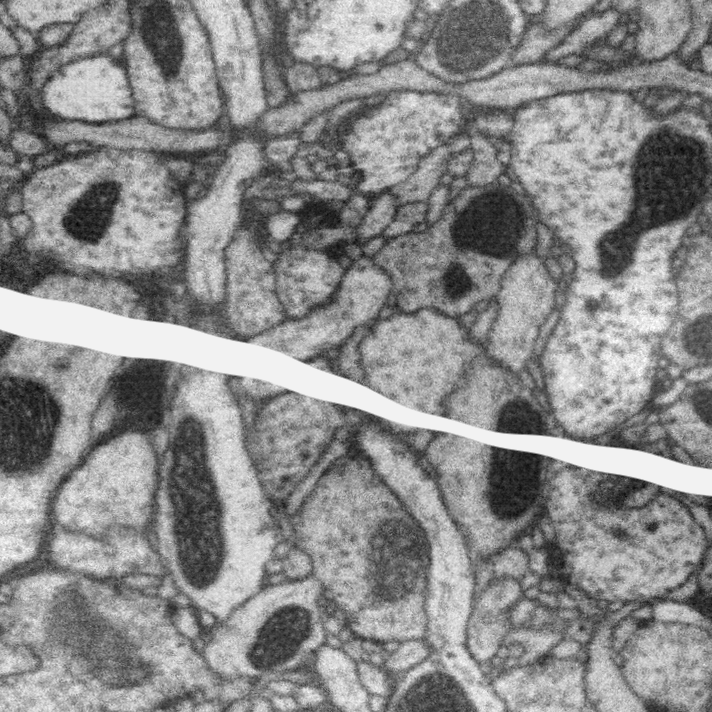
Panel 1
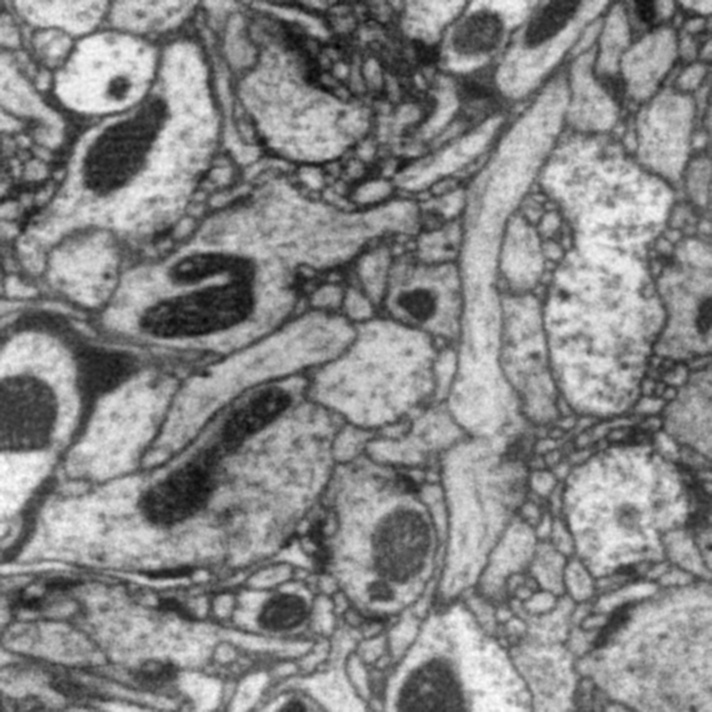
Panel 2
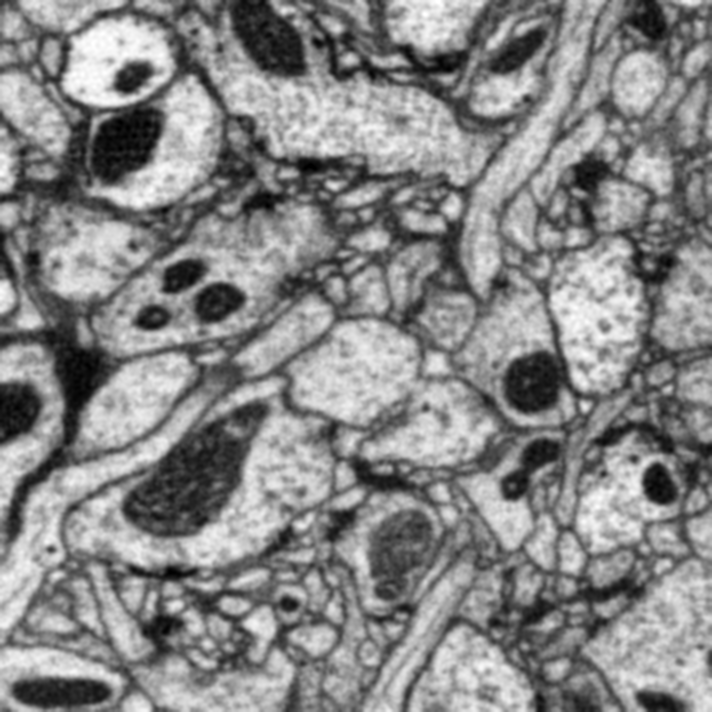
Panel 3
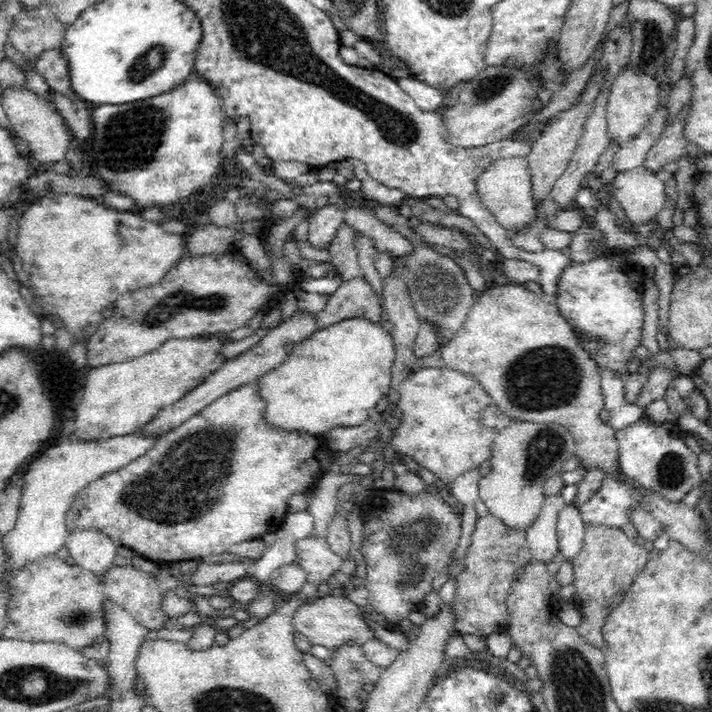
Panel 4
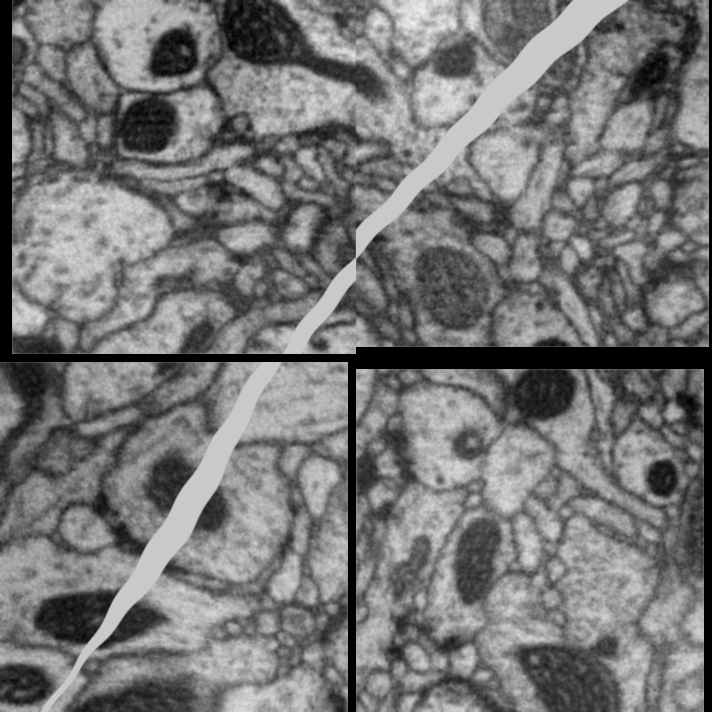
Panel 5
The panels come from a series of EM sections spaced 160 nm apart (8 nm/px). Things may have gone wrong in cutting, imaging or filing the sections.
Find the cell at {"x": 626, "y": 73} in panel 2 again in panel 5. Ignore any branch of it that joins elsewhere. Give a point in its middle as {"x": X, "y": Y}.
{"x": 628, "y": 131}

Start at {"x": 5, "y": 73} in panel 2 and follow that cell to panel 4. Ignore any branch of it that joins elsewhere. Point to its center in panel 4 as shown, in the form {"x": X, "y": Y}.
{"x": 33, "y": 118}

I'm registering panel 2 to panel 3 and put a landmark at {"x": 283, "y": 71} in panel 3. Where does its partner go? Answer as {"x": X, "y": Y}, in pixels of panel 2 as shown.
{"x": 283, "y": 71}

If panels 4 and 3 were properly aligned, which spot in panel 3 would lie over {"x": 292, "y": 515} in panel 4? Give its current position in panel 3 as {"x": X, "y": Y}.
{"x": 293, "y": 522}

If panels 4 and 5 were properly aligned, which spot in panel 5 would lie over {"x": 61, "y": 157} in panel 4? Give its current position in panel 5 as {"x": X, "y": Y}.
{"x": 79, "y": 141}

